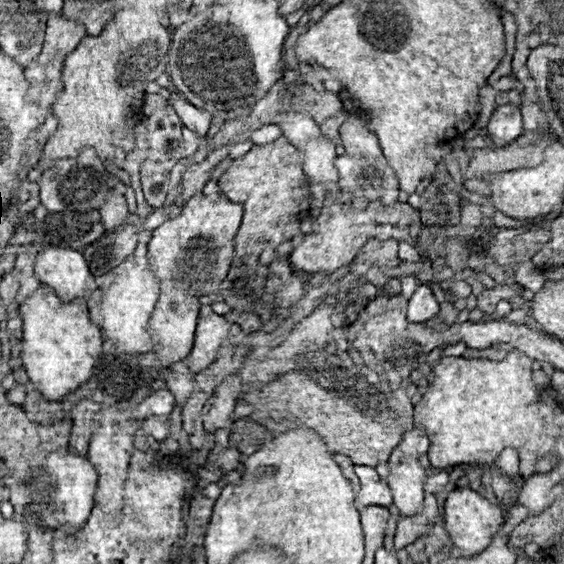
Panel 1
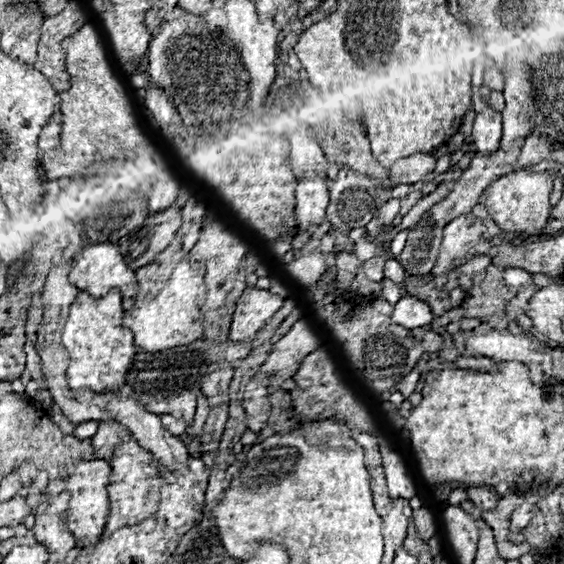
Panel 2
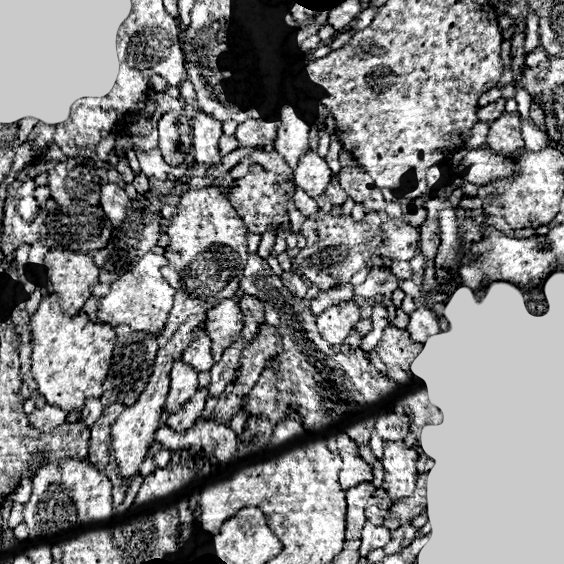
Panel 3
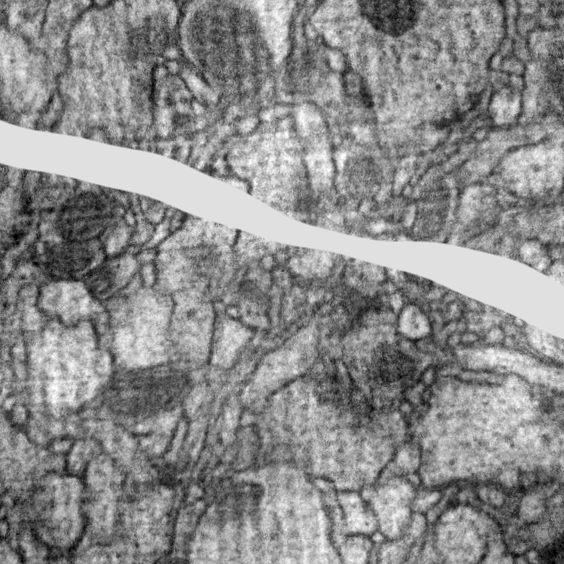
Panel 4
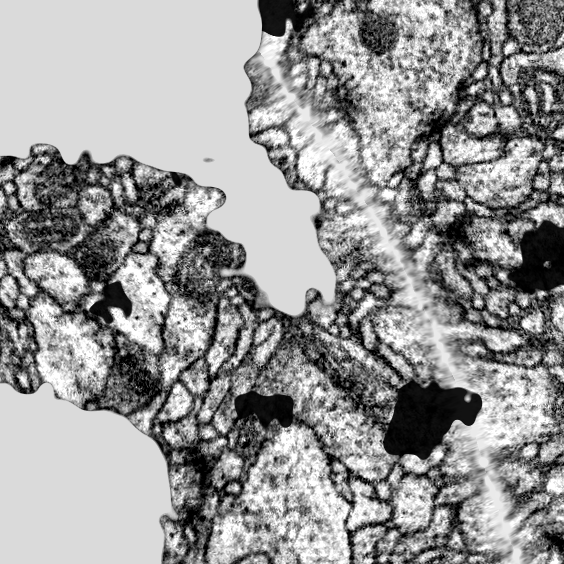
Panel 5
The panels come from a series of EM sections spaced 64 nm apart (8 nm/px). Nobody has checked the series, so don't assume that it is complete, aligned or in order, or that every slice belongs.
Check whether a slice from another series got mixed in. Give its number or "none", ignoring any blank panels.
none

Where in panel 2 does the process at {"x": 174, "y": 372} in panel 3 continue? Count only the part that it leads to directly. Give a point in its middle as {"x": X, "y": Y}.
{"x": 183, "y": 406}

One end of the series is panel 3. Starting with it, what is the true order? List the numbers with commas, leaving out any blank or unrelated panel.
3, 5, 1, 4, 2

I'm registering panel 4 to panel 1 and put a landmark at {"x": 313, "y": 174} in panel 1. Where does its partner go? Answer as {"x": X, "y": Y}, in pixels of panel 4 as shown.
{"x": 310, "y": 164}

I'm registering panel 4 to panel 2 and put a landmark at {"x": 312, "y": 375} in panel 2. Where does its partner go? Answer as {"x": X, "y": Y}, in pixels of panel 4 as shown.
{"x": 277, "y": 415}

